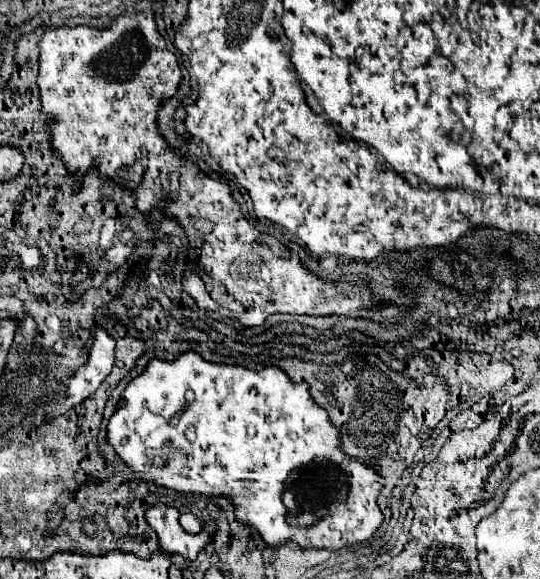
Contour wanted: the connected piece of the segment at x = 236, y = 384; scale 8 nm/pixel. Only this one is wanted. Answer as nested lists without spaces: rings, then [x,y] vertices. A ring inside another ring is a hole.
[[[185,352],[185,354],[177,356],[177,360],[173,360],[173,362],[165,362],[165,360],[155,358],[155,360],[149,362],[147,370],[141,376],[137,376],[125,388],[121,402],[119,402],[115,414],[109,420],[107,430],[109,430],[109,444],[117,450],[117,454],[123,458],[123,462],[133,470],[135,480],[151,480],[157,486],[165,486],[165,488],[171,488],[171,490],[177,490],[177,492],[199,492],[199,494],[207,494],[207,496],[225,494],[227,498],[231,498],[235,502],[237,518],[251,524],[253,528],[257,528],[259,534],[263,536],[263,540],[269,546],[277,546],[277,544],[293,538],[293,542],[297,542],[301,548],[339,550],[339,548],[367,540],[383,522],[383,514],[377,506],[377,494],[381,490],[381,484],[379,484],[375,470],[369,468],[369,466],[363,466],[361,462],[357,462],[357,460],[353,460],[353,458],[349,458],[341,452],[339,432],[331,426],[325,410],[321,410],[315,402],[311,402],[307,384],[305,382],[303,384],[291,382],[289,376],[285,376],[285,372],[281,372],[275,366],[263,368],[261,372],[253,372],[253,370],[247,370],[247,368],[241,368],[241,366],[219,366],[219,364],[205,362],[197,352]],[[177,424],[197,424],[195,440],[189,440],[185,436],[185,430],[177,428]]]

